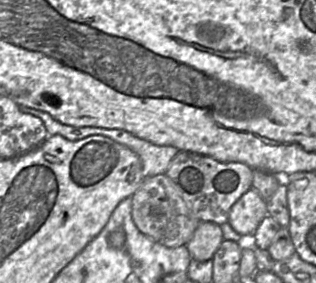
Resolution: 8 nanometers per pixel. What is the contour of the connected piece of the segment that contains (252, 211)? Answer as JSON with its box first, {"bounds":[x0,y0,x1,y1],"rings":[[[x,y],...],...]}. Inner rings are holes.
{"bounds":[227,188,266,240],"rings":[[[250,188],[232,206],[227,222],[242,238],[250,240],[266,215],[266,201],[256,190]]]}

